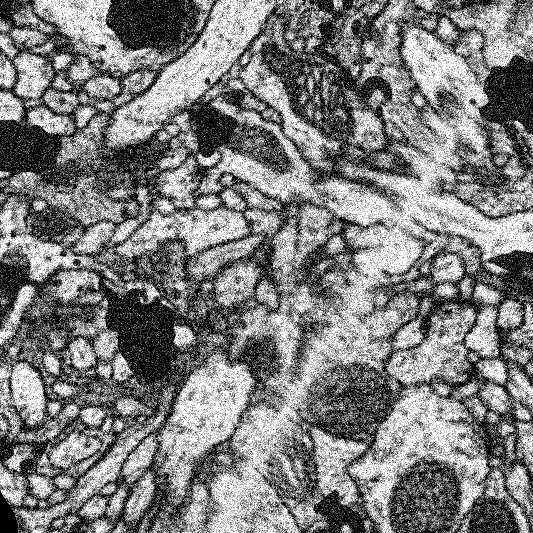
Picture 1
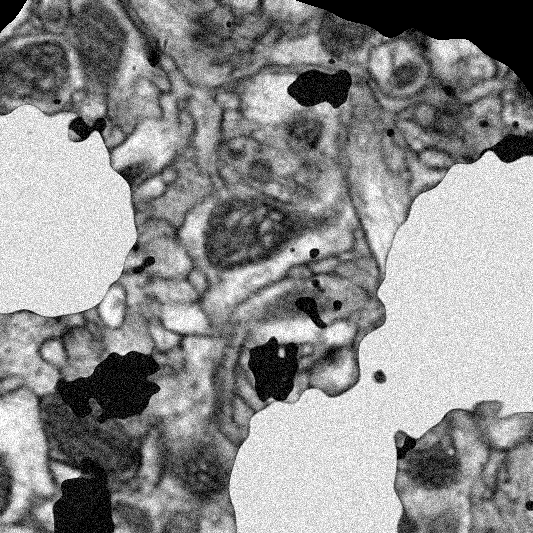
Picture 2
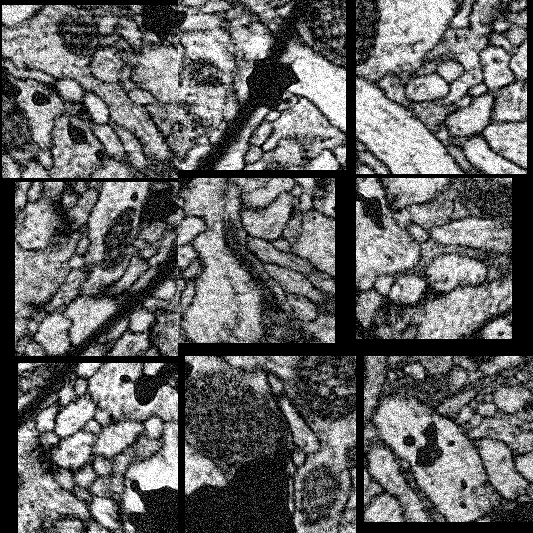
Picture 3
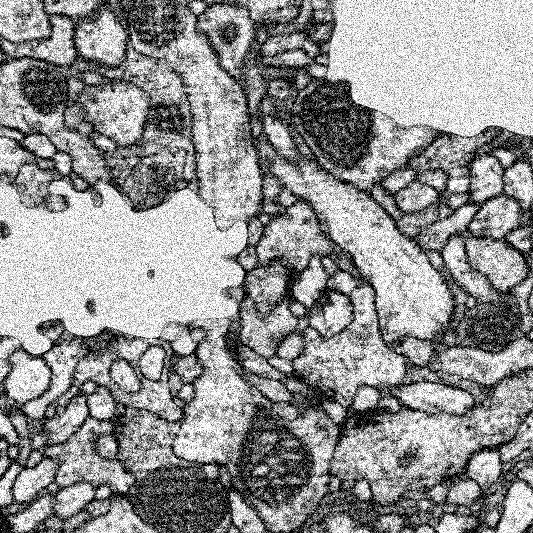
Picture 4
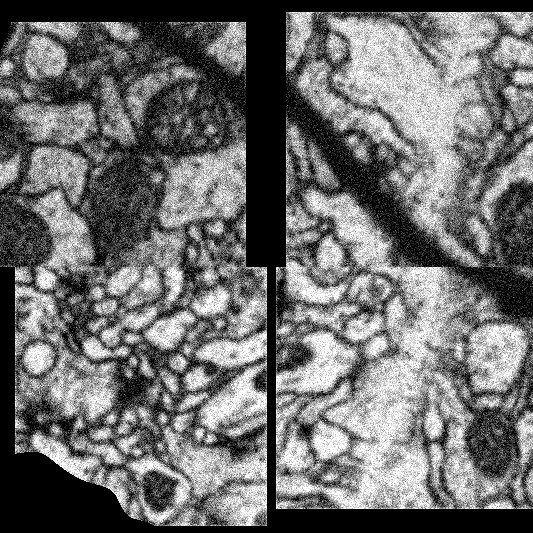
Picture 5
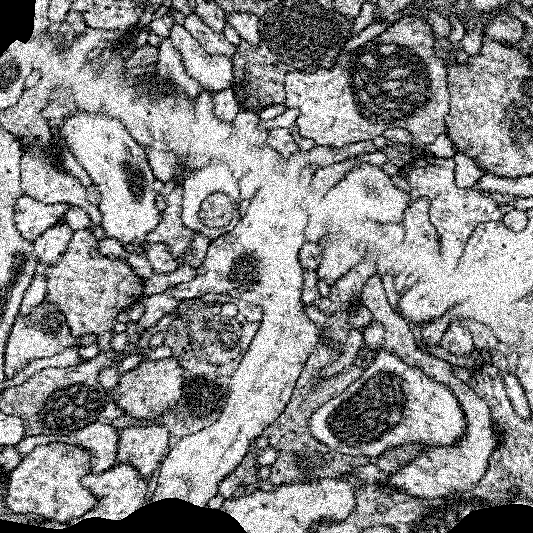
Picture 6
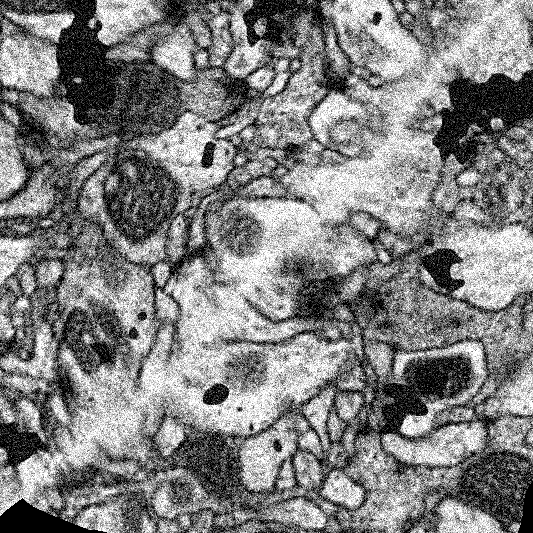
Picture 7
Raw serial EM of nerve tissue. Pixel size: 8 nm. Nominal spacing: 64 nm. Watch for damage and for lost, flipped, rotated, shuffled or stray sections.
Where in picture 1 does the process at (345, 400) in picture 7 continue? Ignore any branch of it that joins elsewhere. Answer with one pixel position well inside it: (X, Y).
(101, 87)

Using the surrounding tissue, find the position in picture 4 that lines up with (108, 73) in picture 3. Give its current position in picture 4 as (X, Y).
(74, 123)

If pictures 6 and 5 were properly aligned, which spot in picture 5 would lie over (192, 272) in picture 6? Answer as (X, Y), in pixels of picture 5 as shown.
(394, 292)

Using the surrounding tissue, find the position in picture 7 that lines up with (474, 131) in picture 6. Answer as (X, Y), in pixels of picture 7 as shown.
(133, 294)

